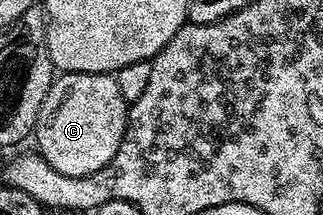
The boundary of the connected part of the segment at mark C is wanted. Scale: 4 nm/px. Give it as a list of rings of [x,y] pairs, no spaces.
[[[81,71],[61,74],[53,78],[52,87],[46,93],[46,101],[42,101],[34,132],[35,150],[53,169],[66,177],[86,177],[90,173],[98,173],[98,169],[102,169],[116,156],[118,145],[122,145],[122,137],[128,128],[129,106],[118,89],[118,81],[111,74]]]

